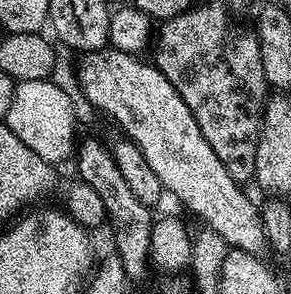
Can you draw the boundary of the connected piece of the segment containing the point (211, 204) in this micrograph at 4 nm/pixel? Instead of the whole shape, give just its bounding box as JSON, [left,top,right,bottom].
[78,48,268,255]

